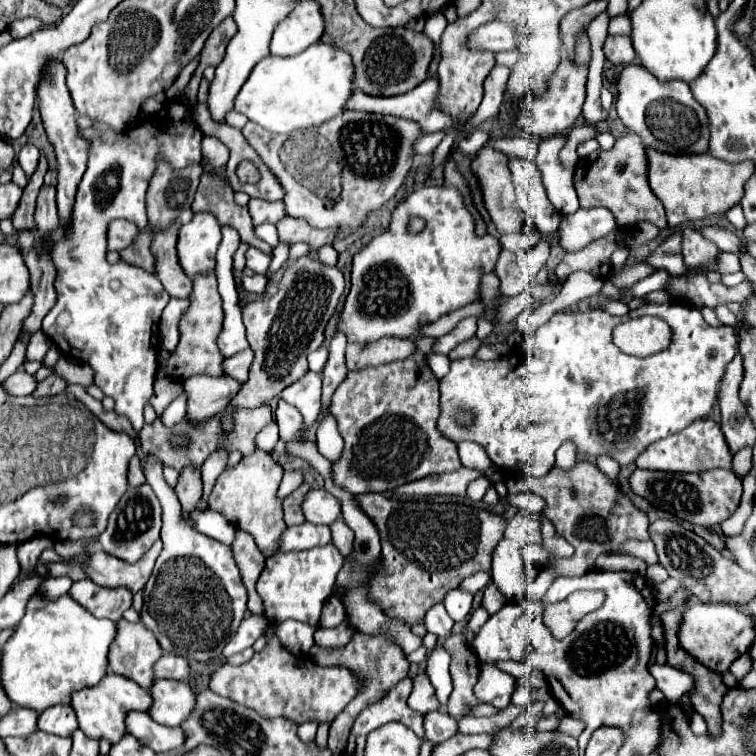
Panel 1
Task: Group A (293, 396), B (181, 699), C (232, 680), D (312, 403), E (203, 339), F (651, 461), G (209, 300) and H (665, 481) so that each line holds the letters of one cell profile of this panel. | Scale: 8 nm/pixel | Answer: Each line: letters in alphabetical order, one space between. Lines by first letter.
A D
B
C
E G
F
H

